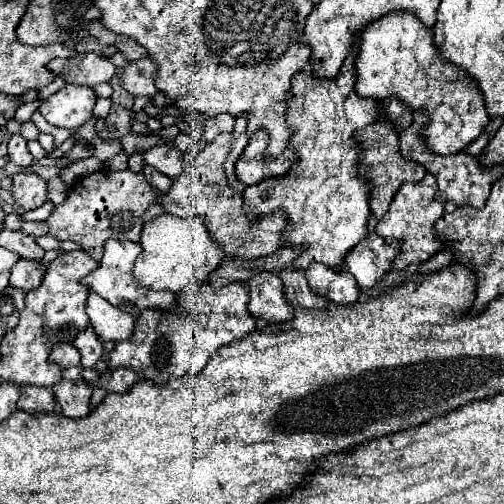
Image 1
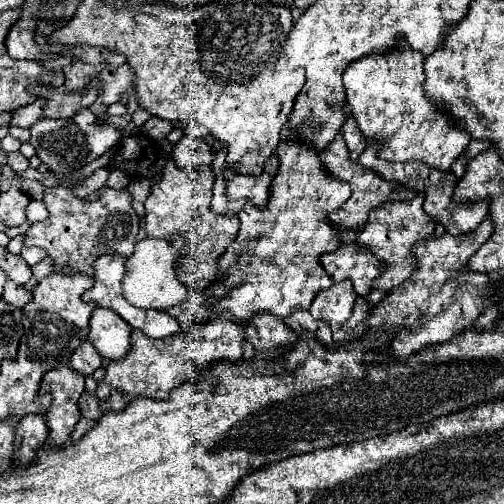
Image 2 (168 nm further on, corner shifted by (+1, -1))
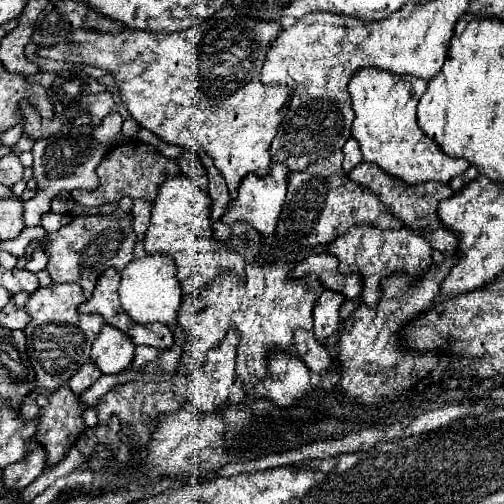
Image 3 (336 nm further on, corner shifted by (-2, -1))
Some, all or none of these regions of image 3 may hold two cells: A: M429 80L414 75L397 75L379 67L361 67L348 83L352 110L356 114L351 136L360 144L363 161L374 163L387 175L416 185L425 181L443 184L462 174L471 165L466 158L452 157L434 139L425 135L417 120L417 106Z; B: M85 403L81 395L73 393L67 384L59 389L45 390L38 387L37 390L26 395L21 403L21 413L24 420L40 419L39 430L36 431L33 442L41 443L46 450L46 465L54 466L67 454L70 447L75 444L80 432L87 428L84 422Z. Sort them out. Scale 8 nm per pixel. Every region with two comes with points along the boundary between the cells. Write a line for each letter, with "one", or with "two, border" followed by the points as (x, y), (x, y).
A: one
B: one

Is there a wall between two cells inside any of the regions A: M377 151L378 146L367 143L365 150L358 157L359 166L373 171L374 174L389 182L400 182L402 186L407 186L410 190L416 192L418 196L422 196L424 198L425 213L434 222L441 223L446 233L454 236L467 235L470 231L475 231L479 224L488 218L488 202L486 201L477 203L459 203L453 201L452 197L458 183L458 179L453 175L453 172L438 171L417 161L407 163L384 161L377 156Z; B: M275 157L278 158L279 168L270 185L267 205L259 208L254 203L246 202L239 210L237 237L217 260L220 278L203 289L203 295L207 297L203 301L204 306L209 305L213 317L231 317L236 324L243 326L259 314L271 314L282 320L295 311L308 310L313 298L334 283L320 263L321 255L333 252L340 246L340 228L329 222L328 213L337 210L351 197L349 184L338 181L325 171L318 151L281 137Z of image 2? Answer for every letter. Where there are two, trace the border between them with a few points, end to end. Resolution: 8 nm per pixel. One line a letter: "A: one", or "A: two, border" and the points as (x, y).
A: one
B: one

